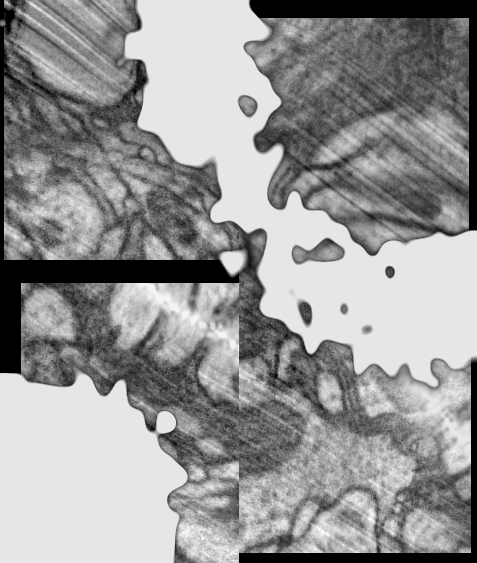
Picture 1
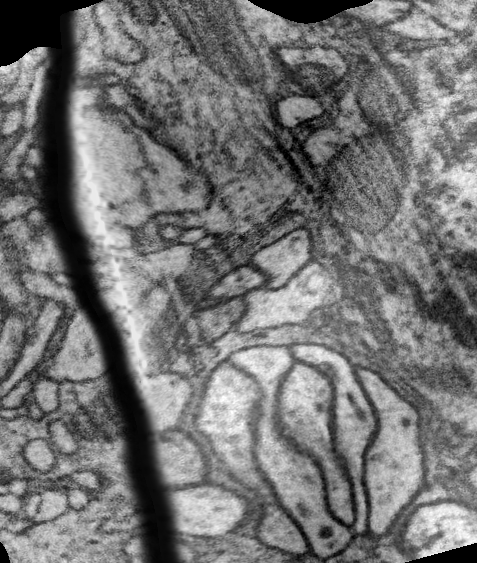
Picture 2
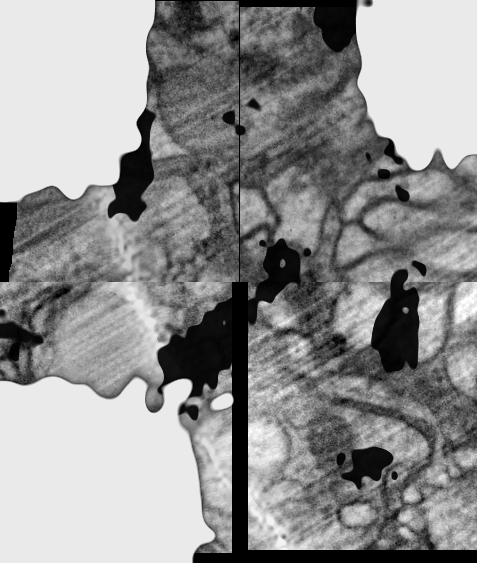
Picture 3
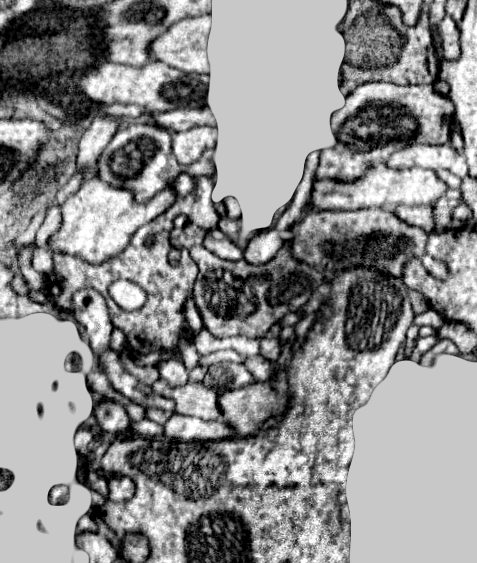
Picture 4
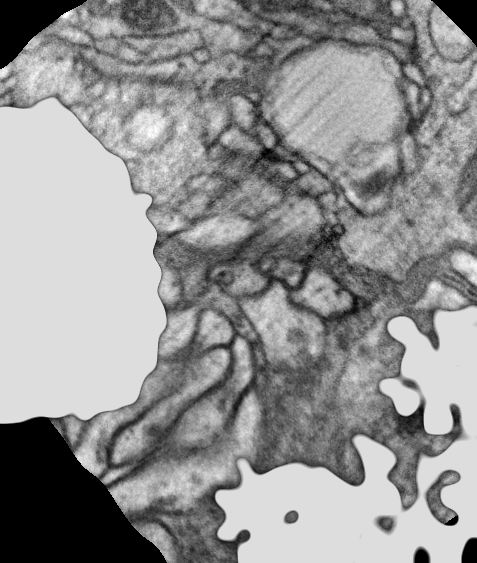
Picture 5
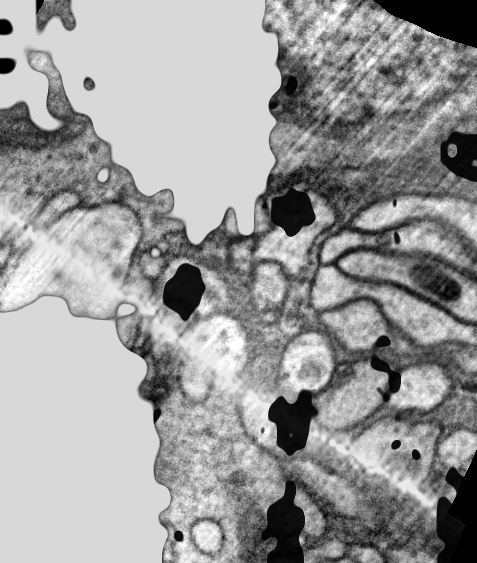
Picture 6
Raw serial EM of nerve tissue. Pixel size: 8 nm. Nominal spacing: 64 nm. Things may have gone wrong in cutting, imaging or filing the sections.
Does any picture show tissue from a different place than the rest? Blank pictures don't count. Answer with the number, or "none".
4

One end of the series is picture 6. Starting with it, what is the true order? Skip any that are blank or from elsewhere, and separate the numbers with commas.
6, 1, 5, 3, 2

